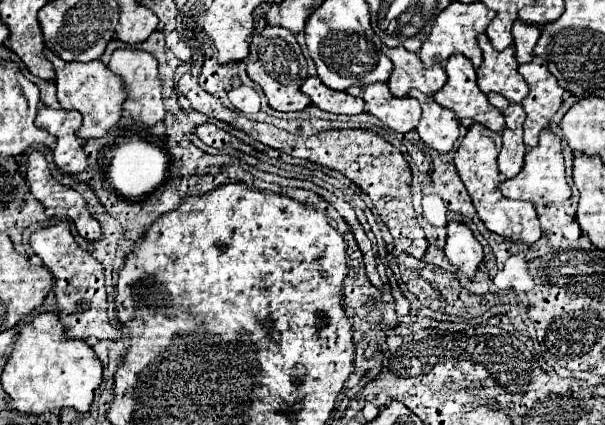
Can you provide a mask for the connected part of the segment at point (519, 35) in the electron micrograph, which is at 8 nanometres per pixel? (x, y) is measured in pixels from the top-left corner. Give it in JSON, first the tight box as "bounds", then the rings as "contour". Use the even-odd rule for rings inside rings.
{"bounds":[512,20,540,64],"contour":[[[516,20],[514,26],[512,26],[512,38],[514,38],[514,48],[516,48],[516,60],[518,60],[518,64],[530,62],[532,56],[534,56],[532,50],[536,46],[538,38],[540,38],[538,26],[532,26],[532,24]]]}

